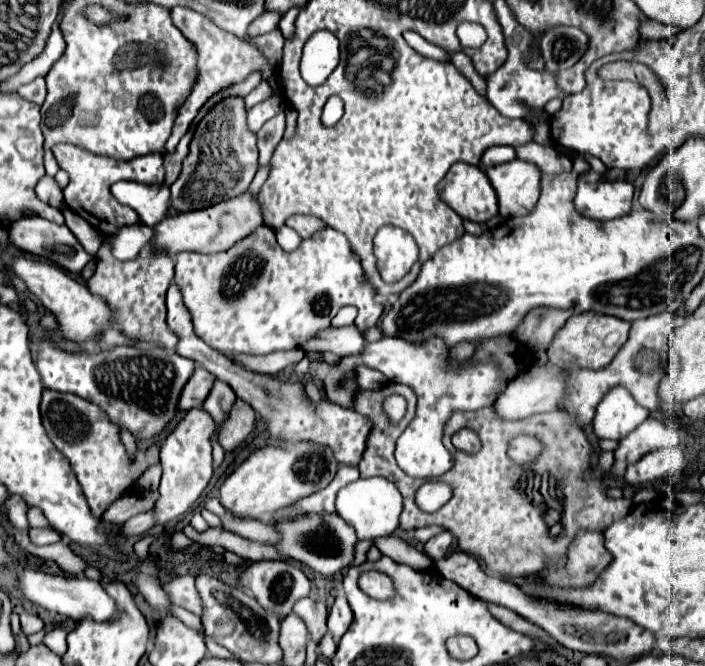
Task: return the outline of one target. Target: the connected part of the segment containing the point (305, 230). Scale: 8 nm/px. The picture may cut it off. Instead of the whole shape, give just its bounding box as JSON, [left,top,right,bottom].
[287,215,328,239]

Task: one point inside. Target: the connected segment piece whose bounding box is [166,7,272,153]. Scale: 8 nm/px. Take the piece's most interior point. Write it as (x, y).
(223, 59)

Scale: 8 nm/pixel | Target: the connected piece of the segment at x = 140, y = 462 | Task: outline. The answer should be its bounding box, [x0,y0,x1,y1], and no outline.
[40,389,160,519]

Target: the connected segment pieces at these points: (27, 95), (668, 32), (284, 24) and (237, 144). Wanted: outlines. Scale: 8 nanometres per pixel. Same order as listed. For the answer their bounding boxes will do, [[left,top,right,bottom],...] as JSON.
[[18,77,46,105],[640,19,682,39],[278,7,300,39],[170,97,258,211]]

